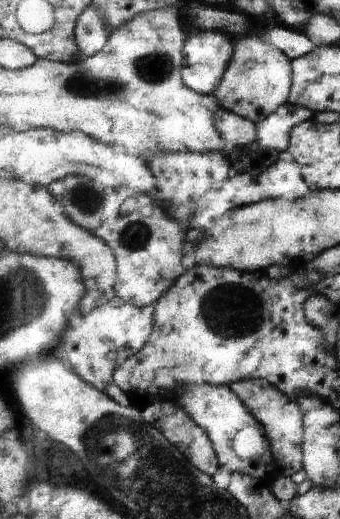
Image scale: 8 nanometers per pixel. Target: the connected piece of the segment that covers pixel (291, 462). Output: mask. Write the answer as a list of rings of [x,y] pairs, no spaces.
[[[243,380],[231,384],[231,387],[239,393],[240,398],[255,414],[256,418],[266,428],[268,440],[272,440],[272,450],[278,461],[278,474],[290,476],[292,473],[304,470],[304,436],[306,436],[306,424],[304,422],[303,406],[299,400],[288,398],[278,386],[267,380]]]

